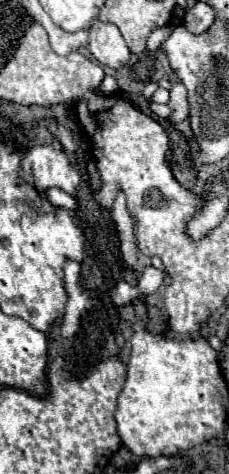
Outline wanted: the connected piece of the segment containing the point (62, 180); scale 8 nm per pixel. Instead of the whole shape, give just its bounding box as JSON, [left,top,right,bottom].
[21,139,81,197]

